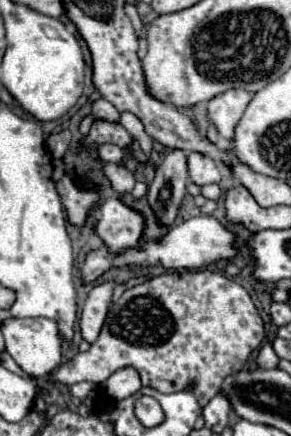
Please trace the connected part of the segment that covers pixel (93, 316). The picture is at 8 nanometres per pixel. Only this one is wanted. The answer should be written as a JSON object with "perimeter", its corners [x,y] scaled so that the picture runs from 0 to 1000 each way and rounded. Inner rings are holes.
{"perimeter":[[[361,644],[347,654],[326,654],[299,677],[299,690],[292,690],[285,713],[278,713],[271,750],[278,750],[285,778],[306,787],[320,787],[340,773],[340,759],[354,750],[354,736],[368,727],[375,700],[381,700],[388,663],[395,663],[395,649]]]}

